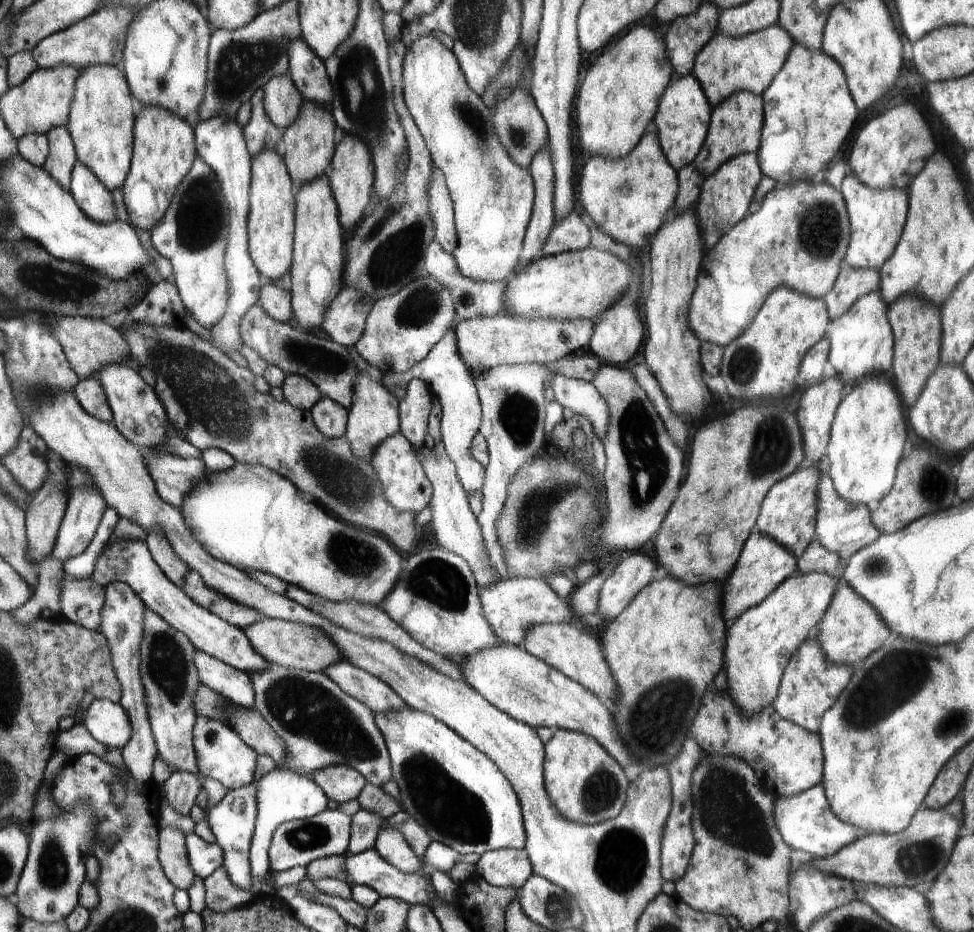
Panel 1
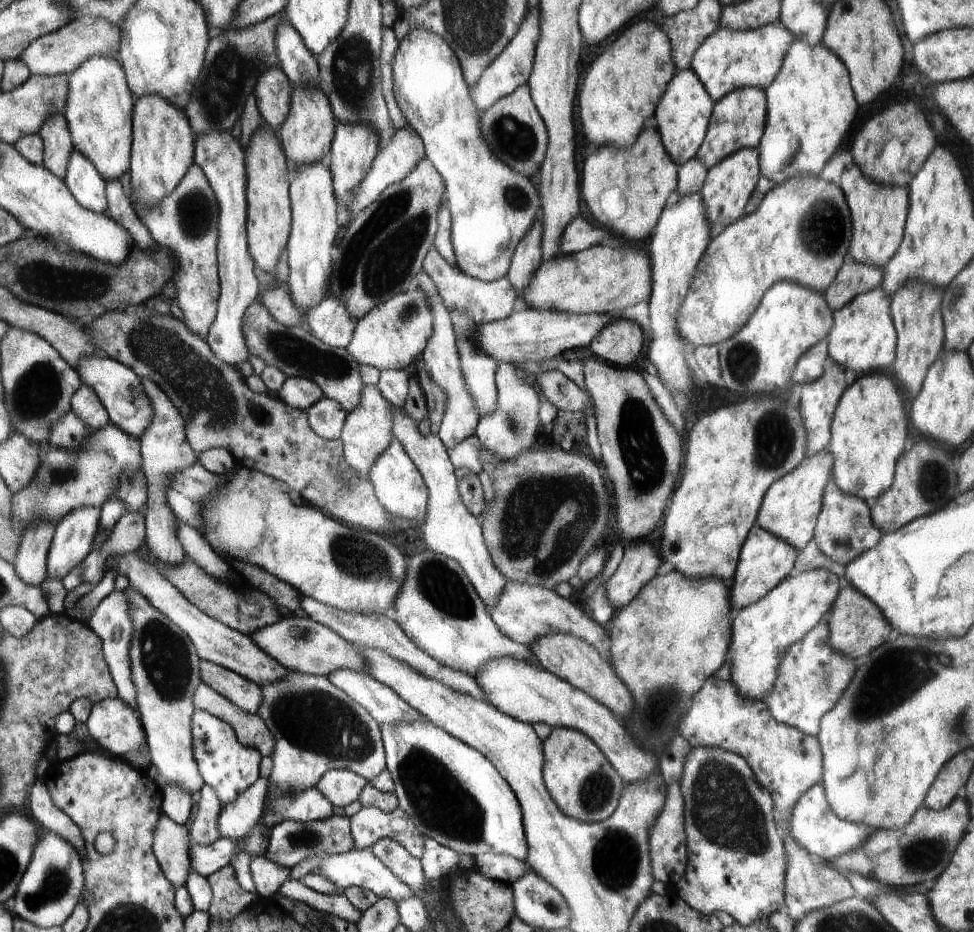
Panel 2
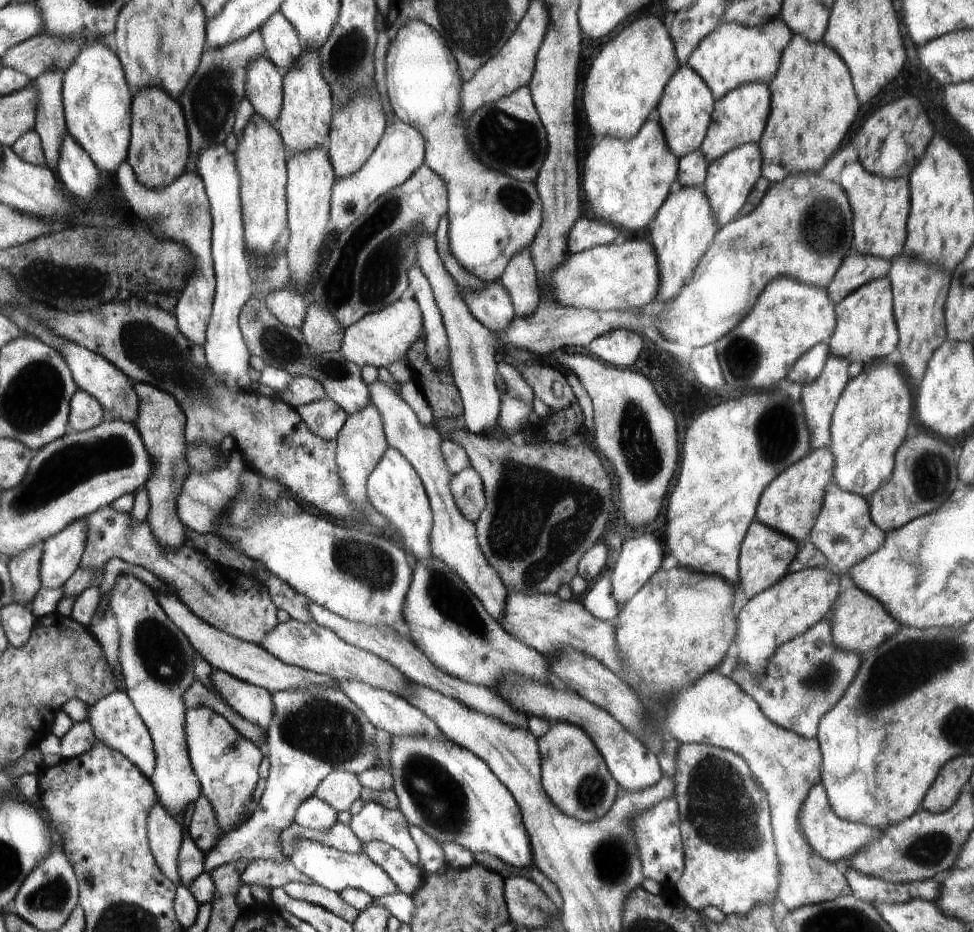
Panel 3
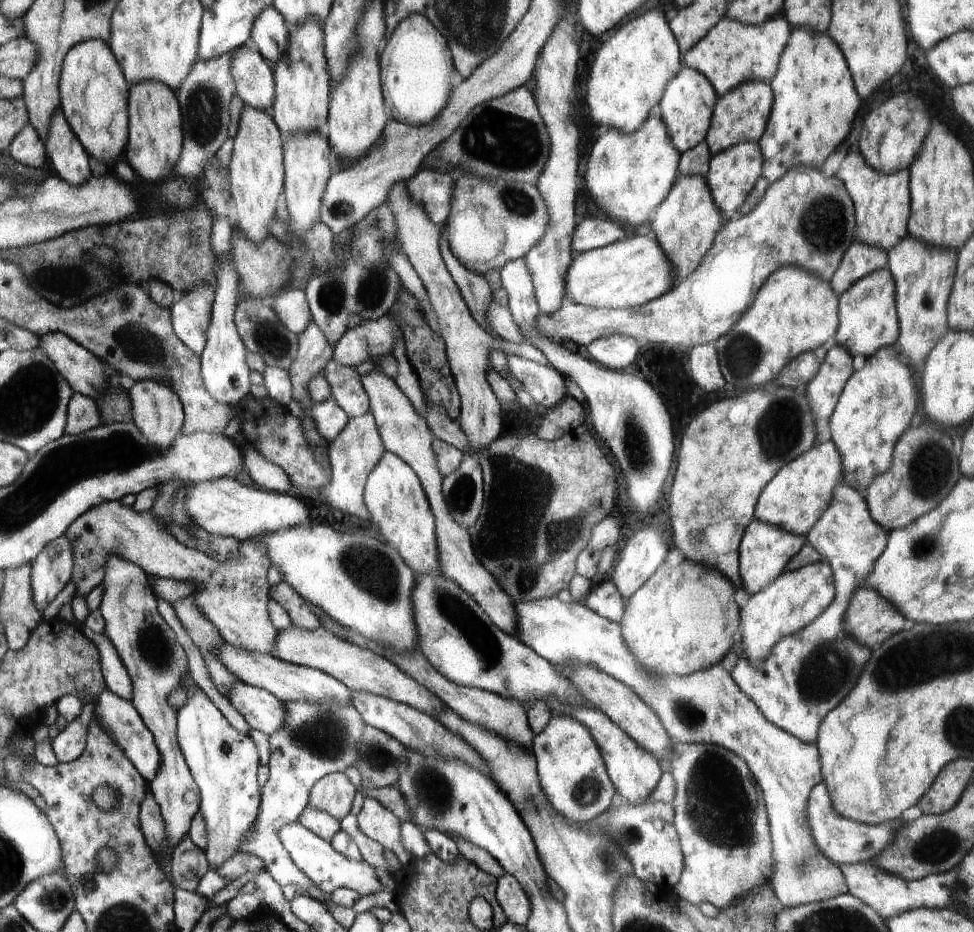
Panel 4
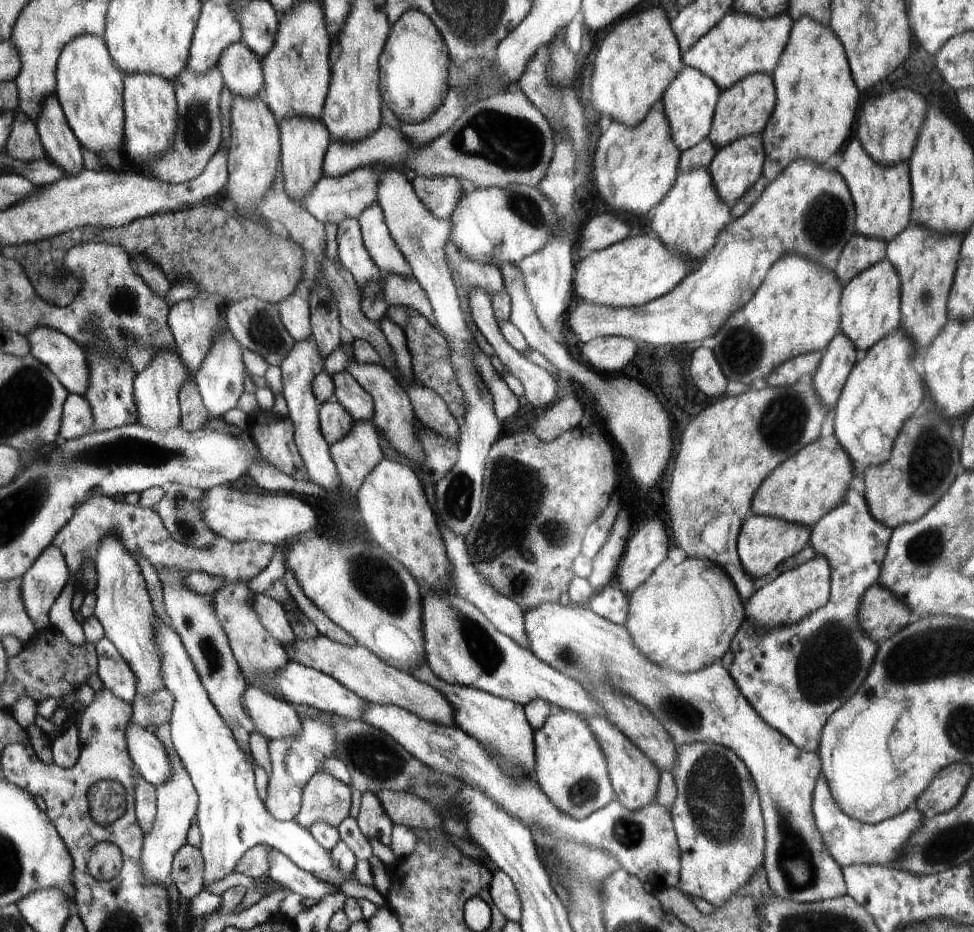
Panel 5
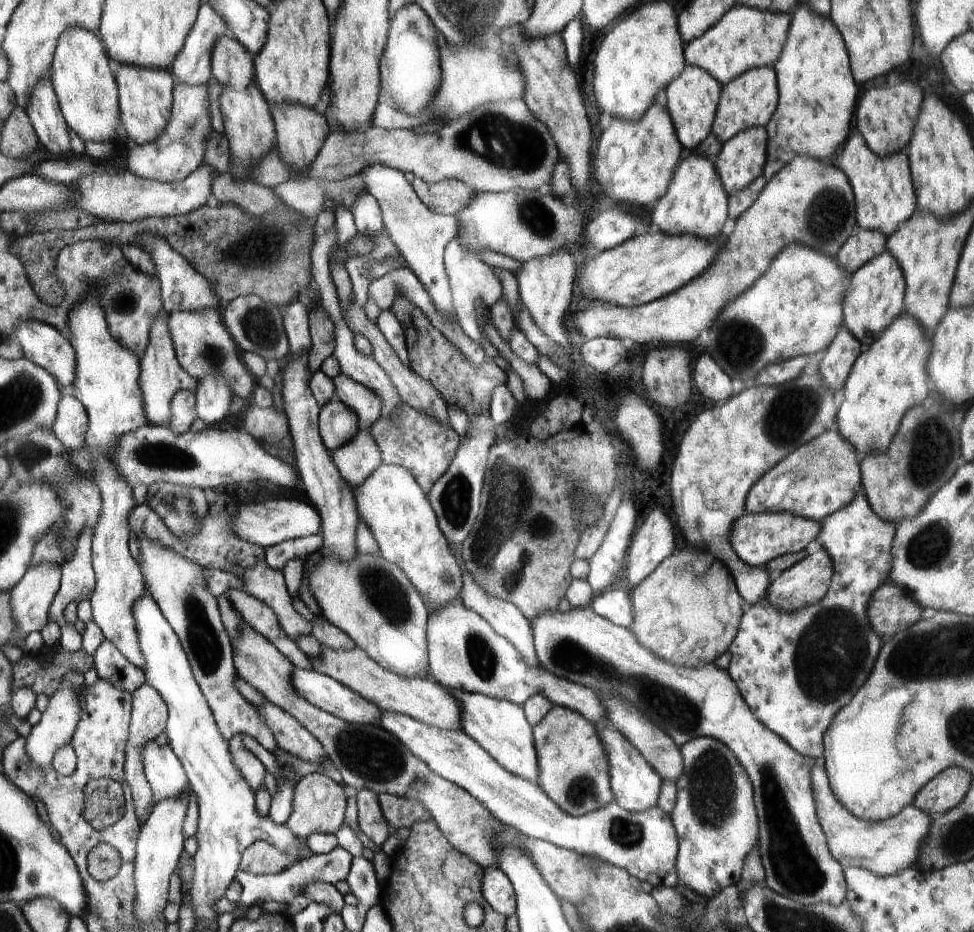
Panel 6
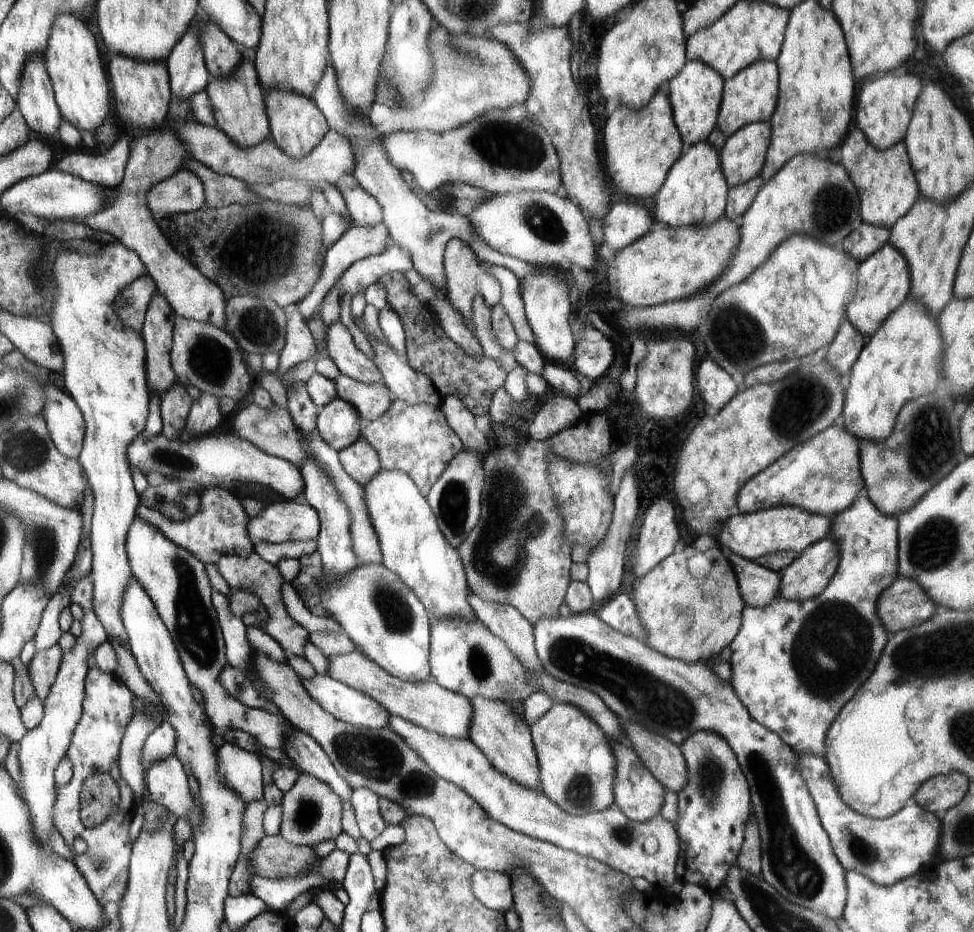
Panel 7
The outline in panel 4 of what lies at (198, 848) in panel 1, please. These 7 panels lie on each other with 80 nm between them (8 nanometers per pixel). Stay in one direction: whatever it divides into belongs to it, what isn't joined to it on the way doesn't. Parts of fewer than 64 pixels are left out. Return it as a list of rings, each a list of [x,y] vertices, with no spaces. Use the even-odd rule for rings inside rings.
[[[286,701],[283,702],[285,712],[283,725],[276,729],[269,736],[269,747],[271,750],[269,758],[269,777],[262,787],[262,798],[260,799],[259,816],[256,828],[250,836],[250,840],[240,841],[236,853],[249,853],[255,857],[260,857],[265,870],[270,873],[274,882],[280,886],[299,886],[300,893],[310,896],[309,890],[316,887],[291,859],[290,854],[278,840],[276,831],[290,823],[296,823],[303,810],[308,806],[312,788],[324,776],[332,773],[344,773],[346,768],[352,768],[357,764],[362,749],[362,736],[364,735],[364,722],[358,709],[352,703],[342,703],[338,701]]]

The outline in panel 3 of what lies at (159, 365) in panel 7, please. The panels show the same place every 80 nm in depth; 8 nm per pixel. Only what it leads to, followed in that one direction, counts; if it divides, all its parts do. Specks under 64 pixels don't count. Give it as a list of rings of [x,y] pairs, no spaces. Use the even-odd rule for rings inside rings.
[[[138,381],[135,389],[139,395],[139,419],[135,425],[152,460],[152,476],[144,486],[150,505],[146,522],[160,545],[165,549],[177,549],[187,541],[185,527],[177,514],[176,500],[192,469],[187,461],[186,414],[175,397],[155,385]]]

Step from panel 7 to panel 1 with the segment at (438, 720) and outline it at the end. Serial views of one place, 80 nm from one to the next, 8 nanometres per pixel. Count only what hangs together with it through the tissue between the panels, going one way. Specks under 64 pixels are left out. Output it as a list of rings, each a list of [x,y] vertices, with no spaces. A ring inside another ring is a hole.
[[[264,617],[258,623],[242,630],[248,636],[255,651],[260,653],[260,656],[263,656],[268,663],[305,671],[324,672],[332,663],[338,663],[342,659],[342,650],[335,644],[330,633],[325,633],[323,629]]]

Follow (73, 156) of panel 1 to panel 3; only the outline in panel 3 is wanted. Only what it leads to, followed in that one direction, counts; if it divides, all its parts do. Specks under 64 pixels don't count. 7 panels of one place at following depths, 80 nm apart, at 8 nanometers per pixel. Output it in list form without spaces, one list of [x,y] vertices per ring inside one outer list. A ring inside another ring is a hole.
[[[53,71],[39,76],[32,83],[37,86],[39,100],[34,129],[42,138],[46,166],[56,170],[59,167],[64,137],[68,135],[62,97],[63,78],[60,73]]]

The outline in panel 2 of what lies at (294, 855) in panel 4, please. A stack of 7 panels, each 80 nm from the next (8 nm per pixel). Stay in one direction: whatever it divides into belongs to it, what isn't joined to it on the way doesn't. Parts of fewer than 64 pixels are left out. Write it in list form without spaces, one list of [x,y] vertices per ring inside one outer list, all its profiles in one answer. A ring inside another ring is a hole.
[[[371,848],[365,849],[352,849],[347,853],[338,853],[335,855],[326,855],[325,857],[312,857],[300,861],[292,868],[292,874],[289,878],[295,881],[302,880],[307,874],[314,873],[320,874],[329,878],[334,884],[342,887],[360,887],[364,890],[370,890],[379,899],[394,899],[401,901],[404,899],[411,899],[415,896],[413,888],[400,880],[374,853]]]

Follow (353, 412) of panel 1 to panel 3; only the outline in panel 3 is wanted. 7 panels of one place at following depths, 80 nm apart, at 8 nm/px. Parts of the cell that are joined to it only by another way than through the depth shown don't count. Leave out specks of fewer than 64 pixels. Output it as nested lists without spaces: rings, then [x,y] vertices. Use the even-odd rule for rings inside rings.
[[[371,396],[369,400],[370,404],[362,411],[347,415],[344,426],[338,431],[336,438],[338,451],[336,451],[335,461],[339,465],[339,475],[343,480],[345,493],[349,496],[353,507],[365,512],[365,520],[368,520],[368,524],[372,524],[376,530],[386,532],[390,530],[392,524],[380,512],[374,510],[372,504],[367,501],[367,479],[370,478],[371,472],[378,466],[390,445],[383,429],[383,417],[380,416],[379,409],[371,402]]]

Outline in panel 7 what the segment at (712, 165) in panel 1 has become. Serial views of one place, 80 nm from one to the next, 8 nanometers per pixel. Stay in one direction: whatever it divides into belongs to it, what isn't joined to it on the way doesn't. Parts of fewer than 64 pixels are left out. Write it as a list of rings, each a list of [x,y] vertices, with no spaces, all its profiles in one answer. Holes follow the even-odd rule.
[[[756,60],[750,66],[743,68],[738,75],[724,81],[723,99],[716,128],[728,138],[747,124],[758,121],[768,123],[776,110],[779,92],[779,65],[774,61]]]

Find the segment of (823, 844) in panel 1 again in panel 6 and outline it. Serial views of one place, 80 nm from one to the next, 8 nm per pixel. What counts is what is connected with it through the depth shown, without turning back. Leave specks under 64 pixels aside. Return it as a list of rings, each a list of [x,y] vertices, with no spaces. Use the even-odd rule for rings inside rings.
[[[823,765],[811,770],[817,819],[824,831],[831,855],[846,867],[862,867],[880,876],[890,876],[900,869],[915,866],[921,842],[928,834],[931,817],[914,804],[908,805],[896,816],[880,822],[867,821],[846,810],[833,795],[827,772]]]

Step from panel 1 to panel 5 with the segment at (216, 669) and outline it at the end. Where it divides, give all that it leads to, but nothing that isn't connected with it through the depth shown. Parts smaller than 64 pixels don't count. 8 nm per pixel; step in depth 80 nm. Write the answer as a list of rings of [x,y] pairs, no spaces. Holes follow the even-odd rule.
[[[248,685],[242,702],[247,715],[268,740],[297,735],[301,731],[296,710],[285,700]]]

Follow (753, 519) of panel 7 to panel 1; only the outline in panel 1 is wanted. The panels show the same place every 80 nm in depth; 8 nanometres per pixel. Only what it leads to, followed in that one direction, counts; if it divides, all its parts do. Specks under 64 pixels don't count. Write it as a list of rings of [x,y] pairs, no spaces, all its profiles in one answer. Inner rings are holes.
[[[756,528],[751,532],[739,557],[740,568],[736,568],[736,576],[728,576],[725,583],[724,612],[730,623],[738,619],[744,611],[758,606],[771,592],[798,572],[798,560],[792,556],[792,552]]]

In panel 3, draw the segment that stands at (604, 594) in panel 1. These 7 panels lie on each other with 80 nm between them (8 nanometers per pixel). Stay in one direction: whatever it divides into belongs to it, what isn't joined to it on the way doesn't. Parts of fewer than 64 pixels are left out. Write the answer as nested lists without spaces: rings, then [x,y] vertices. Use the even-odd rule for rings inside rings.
[[[632,536],[624,542],[611,571],[611,583],[618,604],[622,606],[636,594],[658,571],[662,564],[662,548],[650,536]]]

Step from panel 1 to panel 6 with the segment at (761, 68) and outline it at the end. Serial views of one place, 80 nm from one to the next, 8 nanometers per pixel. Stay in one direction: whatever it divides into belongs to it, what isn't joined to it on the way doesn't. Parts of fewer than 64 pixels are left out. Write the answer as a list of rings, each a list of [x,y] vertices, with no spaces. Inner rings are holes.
[[[736,4],[728,11],[728,16],[724,16],[724,20],[719,20],[720,24],[715,24],[716,28],[712,27],[708,36],[699,36],[688,43],[687,62],[711,73],[721,85],[730,83],[753,68],[774,68],[786,42],[791,20],[791,13],[761,11],[746,4]]]

